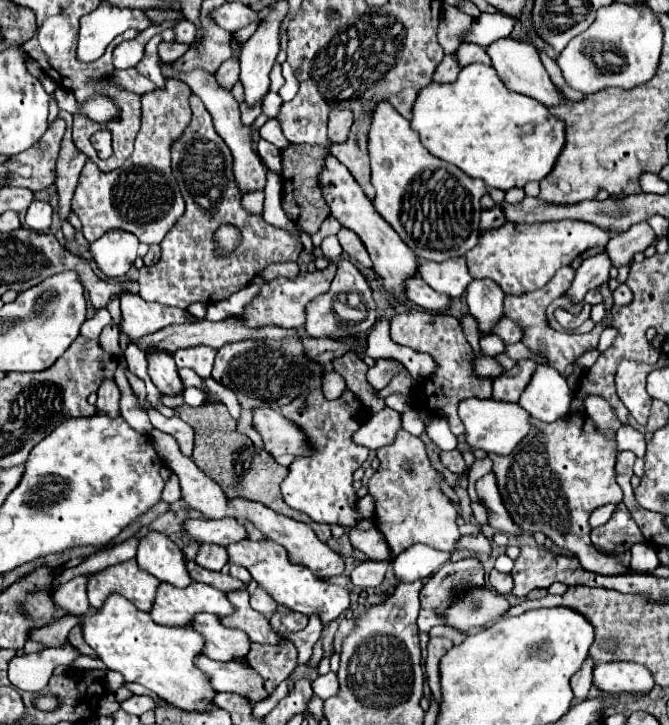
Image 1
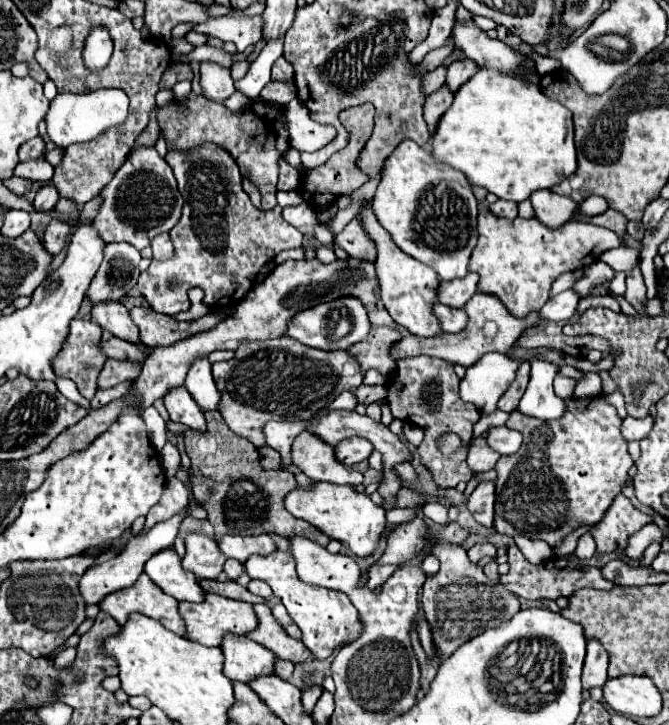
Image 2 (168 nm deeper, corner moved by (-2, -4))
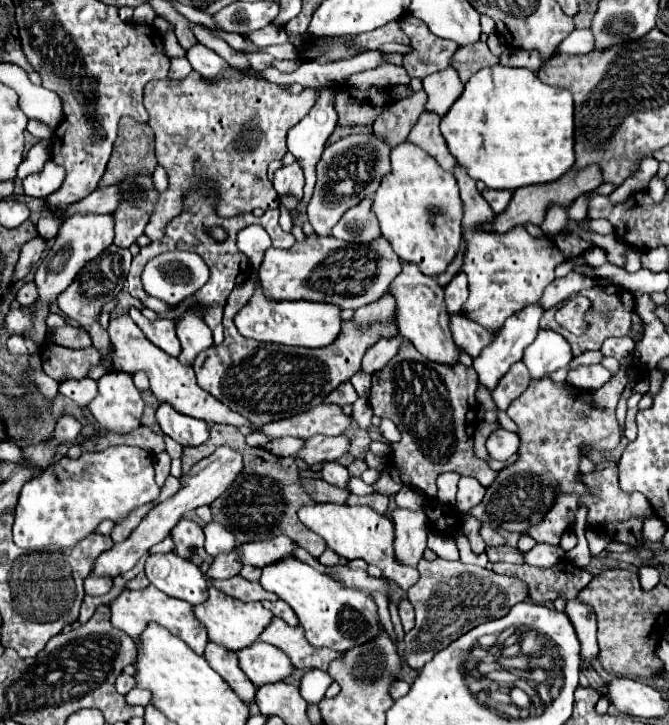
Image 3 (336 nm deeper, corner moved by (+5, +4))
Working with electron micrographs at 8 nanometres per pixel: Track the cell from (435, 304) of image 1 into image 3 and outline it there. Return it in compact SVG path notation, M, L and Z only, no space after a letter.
M462 311L450 315L450 329L456 345L472 357L478 357L480 349L492 341L492 333L488 333L482 325L476 325L476 321L464 317Z

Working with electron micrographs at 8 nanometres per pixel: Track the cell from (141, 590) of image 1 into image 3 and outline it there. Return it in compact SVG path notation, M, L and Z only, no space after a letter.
M148 585L148 587L138 589L138 591L124 589L114 601L110 601L108 607L110 607L110 621L112 621L112 625L118 627L118 629L122 629L122 631L126 631L132 639L138 639L138 635L144 631L144 625L146 623L156 621L162 627L166 627L172 635L176 635L184 643L188 643L196 653L204 653L204 647L208 643L208 637L206 637L204 625L194 617L192 605L188 605L182 599L168 597L166 593L162 593L154 585Z

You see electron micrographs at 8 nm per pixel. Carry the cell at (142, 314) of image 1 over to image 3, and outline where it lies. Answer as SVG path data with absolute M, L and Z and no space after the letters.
M132 307L128 311L128 315L134 319L134 323L142 329L142 333L162 351L166 351L168 355L176 357L180 353L180 339L176 337L176 323L174 319L156 319L156 321L148 321L140 309Z

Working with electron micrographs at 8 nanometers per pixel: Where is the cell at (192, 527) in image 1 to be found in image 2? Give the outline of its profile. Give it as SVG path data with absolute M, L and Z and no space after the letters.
M227 535L219 541L219 549L227 557L233 557L233 559L245 563L251 555L271 555L277 547L269 535L261 535L261 537Z

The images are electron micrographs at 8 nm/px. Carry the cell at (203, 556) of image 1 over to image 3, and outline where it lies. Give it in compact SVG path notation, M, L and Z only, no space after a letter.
M180 519L176 523L176 527L172 529L172 539L176 543L174 553L180 555L182 559L192 559L196 549L204 547L202 527L194 521L188 521L188 519Z

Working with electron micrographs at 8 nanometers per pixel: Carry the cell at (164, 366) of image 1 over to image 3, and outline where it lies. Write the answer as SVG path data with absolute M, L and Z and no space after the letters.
M160 405L156 411L156 419L162 431L180 445L200 445L208 439L208 425L204 421L184 417L182 413L176 413L172 405Z

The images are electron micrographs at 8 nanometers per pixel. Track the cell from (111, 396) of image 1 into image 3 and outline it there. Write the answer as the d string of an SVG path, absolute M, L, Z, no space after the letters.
M110 245L108 251L104 251L100 257L92 259L80 273L78 277L74 279L74 283L58 297L58 305L62 309L64 315L72 317L78 321L80 327L84 327L90 337L92 337L92 345L100 351L100 357L102 361L106 361L108 357L112 357L114 349L112 349L112 343L110 343L110 337L106 333L106 329L102 329L98 325L98 315L100 315L100 309L104 303L112 301L114 295L118 295L122 291L122 285L126 281L126 275L128 275L128 269L130 269L130 263L132 263L132 255L128 249L122 249L118 245Z

